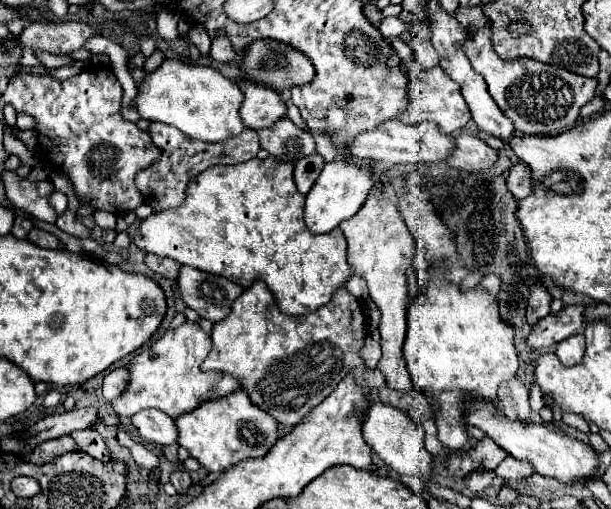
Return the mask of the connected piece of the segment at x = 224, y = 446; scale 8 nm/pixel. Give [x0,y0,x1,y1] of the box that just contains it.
[174,388,278,472]

